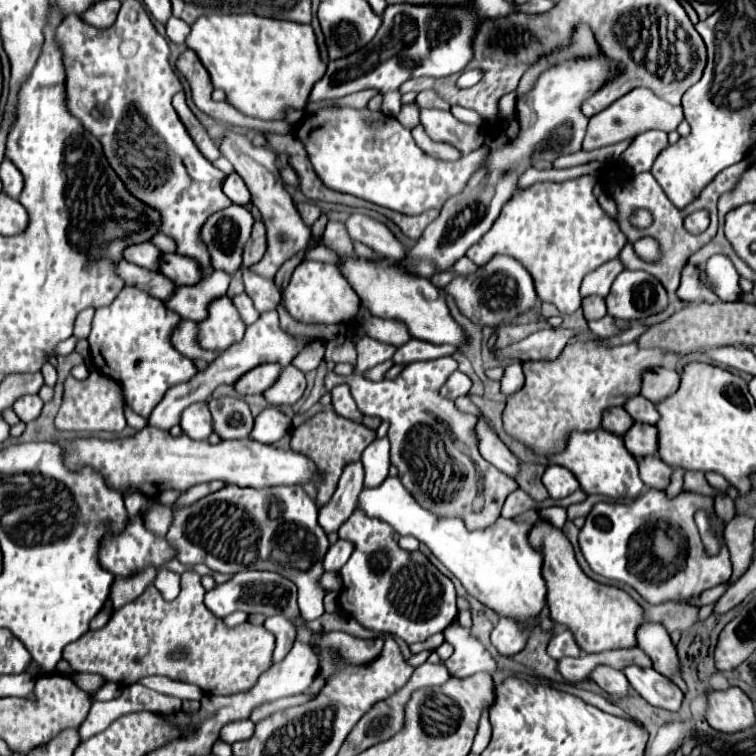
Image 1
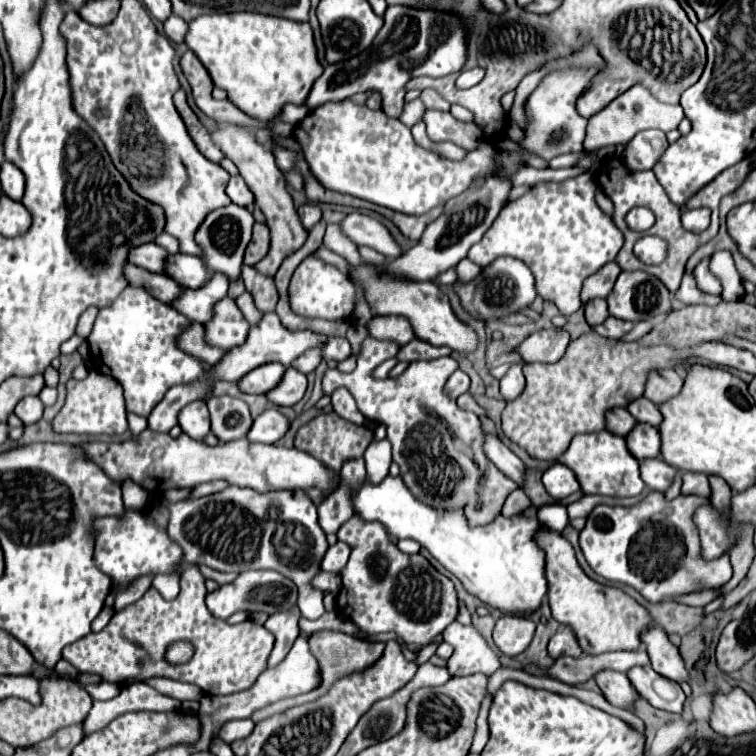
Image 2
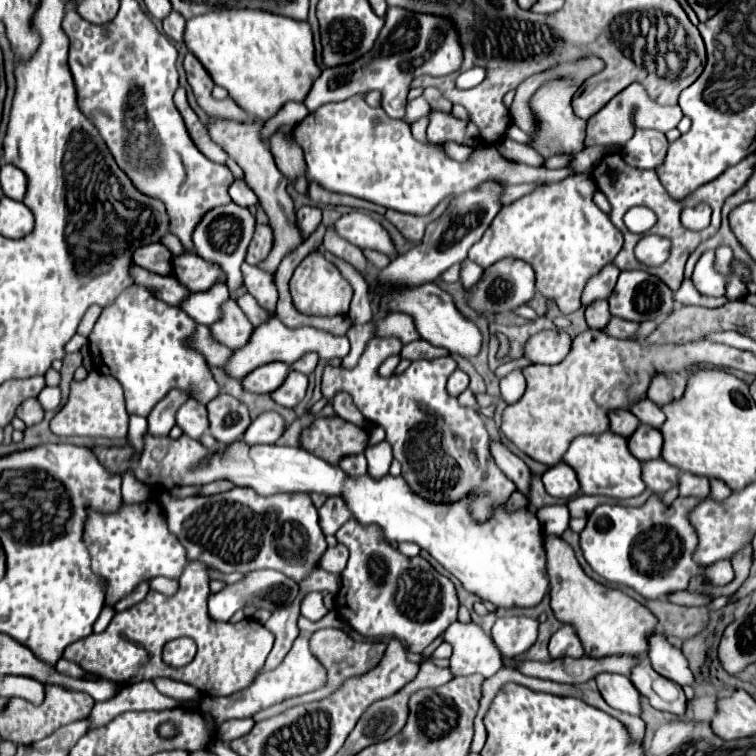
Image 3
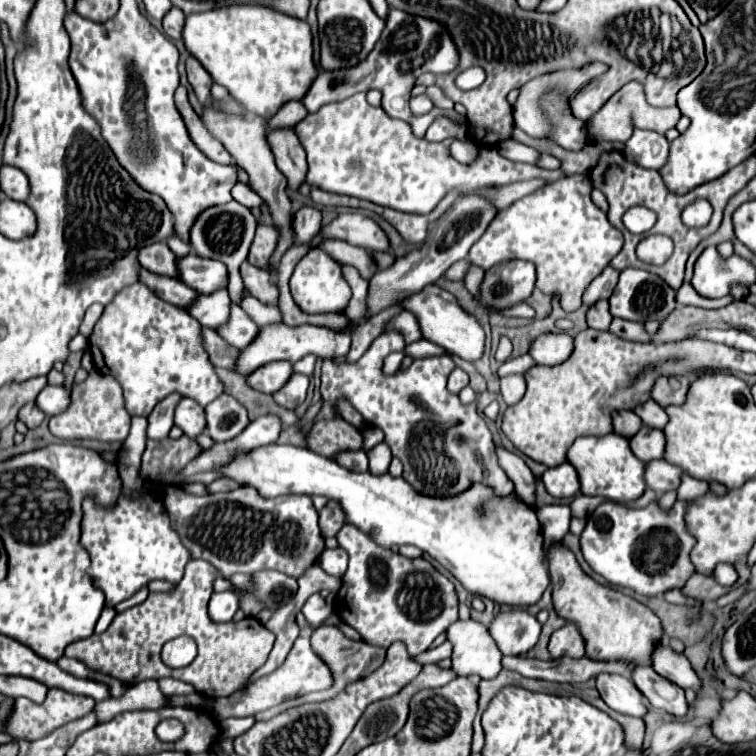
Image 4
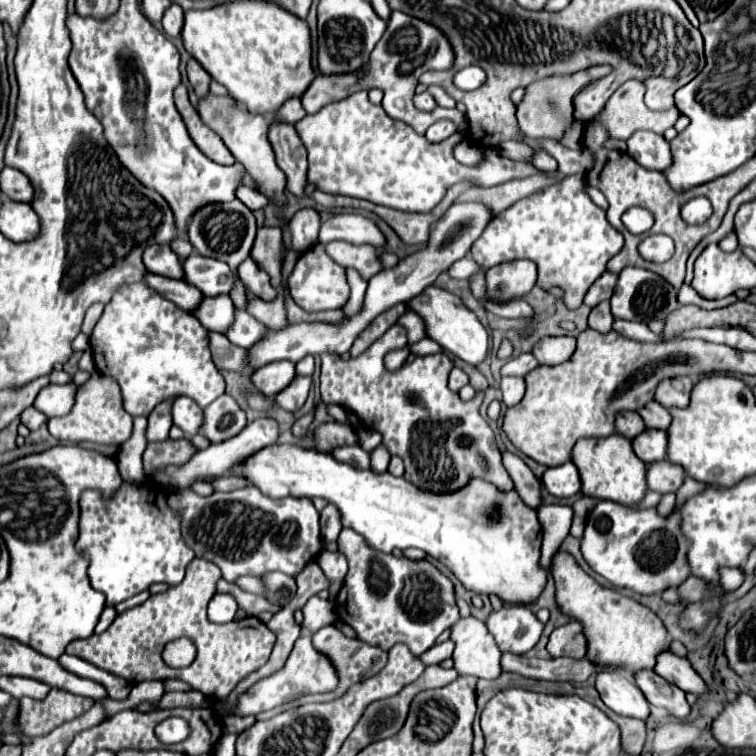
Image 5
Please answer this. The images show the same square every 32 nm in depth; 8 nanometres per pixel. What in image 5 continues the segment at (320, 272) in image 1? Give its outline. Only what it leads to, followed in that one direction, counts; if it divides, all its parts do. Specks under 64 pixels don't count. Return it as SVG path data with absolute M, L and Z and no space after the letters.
M320 242L298 258L298 262L294 264L294 270L288 276L288 288L290 288L292 300L306 312L342 308L346 304L348 292L350 292L348 284L346 284L346 270L326 254L326 246Z

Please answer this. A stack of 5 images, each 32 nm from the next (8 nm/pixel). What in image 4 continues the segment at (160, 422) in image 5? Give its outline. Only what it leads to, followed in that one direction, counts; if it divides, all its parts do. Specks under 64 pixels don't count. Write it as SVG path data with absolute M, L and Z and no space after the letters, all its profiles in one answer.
M170 394L160 404L156 404L152 414L148 416L148 438L150 440L164 440L168 436L170 428L174 426L174 406L178 404L176 400L180 400L180 394Z

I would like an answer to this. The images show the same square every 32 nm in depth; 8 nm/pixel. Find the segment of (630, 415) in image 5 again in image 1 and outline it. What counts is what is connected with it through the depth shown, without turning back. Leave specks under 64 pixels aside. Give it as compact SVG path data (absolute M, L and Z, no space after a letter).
M608 408L608 412L604 412L604 418L602 418L602 428L608 432L614 432L616 436L624 436L624 432L632 428L632 424L634 420L632 416L628 416L624 408Z

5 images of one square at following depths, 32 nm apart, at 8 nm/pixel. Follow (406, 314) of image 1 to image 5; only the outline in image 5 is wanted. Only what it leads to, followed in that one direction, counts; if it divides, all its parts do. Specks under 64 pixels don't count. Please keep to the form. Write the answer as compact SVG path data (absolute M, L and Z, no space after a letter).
M430 286L420 296L412 298L410 306L414 312L418 312L424 318L428 338L438 342L446 352L452 352L454 356L462 358L464 362L468 362L472 366L478 366L490 354L490 340L488 340L486 328L476 318L476 314L464 306L464 302L458 296L446 292L438 286Z

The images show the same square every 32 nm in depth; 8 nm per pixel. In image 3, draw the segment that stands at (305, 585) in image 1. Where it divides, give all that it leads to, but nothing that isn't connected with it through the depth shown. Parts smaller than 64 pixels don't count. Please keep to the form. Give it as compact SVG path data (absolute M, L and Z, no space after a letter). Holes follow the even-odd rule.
M232 488L214 496L174 498L164 494L168 528L188 552L188 560L204 560L222 574L272 568L300 582L326 550L319 517L308 494L260 496L252 488ZM311 592L302 601L300 613L314 622L322 620L328 614L328 608L324 606L323 596L320 592Z

